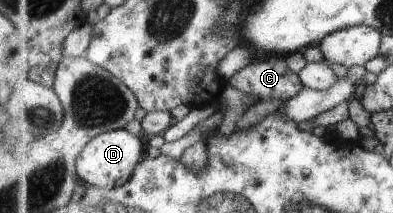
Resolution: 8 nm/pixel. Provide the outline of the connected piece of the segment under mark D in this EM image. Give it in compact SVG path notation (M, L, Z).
M112 130L98 135L90 141L89 145L79 154L77 160L77 173L80 182L86 186L101 189L122 187L133 177L137 166L146 159L144 143L140 135L132 135L130 131Z

